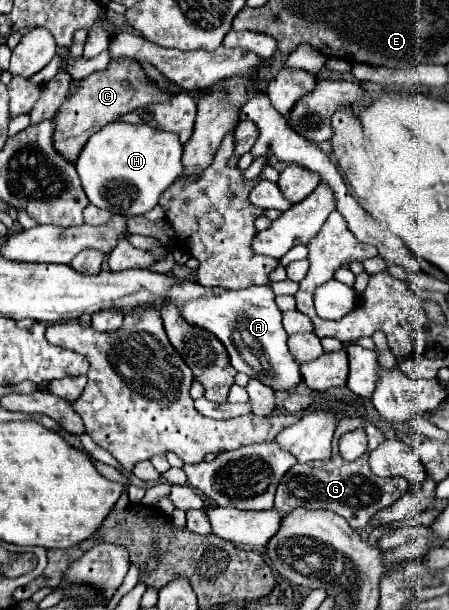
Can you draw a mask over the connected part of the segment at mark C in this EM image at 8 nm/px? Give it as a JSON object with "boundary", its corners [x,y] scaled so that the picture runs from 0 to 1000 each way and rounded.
{"boundary":[[[249,98],[236,115],[209,118],[209,121],[183,128],[174,134],[174,151],[165,151],[165,157],[156,157],[120,187],[120,193],[116,193],[116,200],[120,200],[120,243],[129,243],[129,249],[138,249],[138,256],[147,256],[147,262],[169,266],[169,259],[178,256],[196,226],[209,216],[218,216],[227,207],[263,197],[267,190],[276,190],[312,174],[361,167],[374,161],[379,157],[352,151],[347,141],[339,144],[339,138],[325,128],[325,118],[316,115],[316,108],[307,102]]]}

